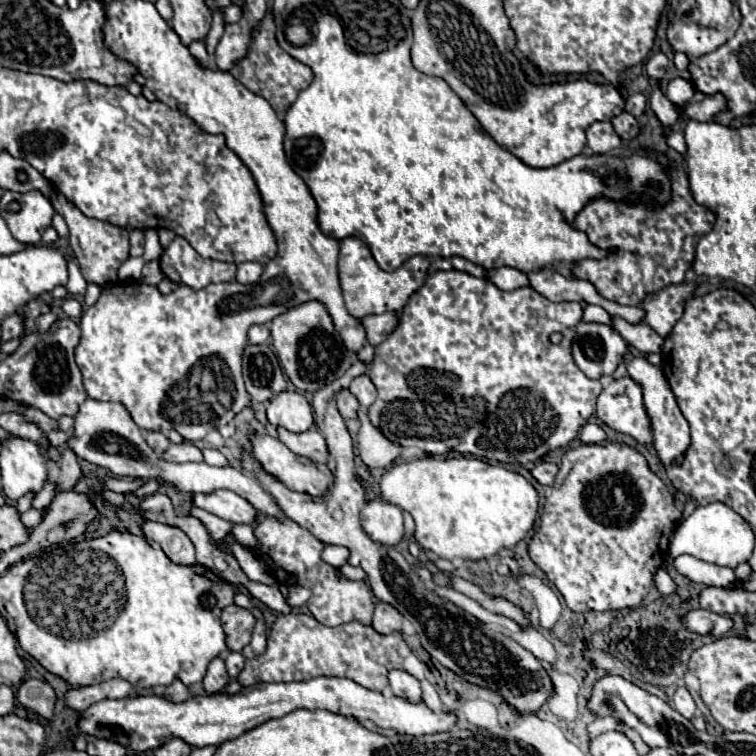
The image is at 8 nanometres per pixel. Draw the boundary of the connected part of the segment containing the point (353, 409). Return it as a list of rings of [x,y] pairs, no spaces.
[[[342,388],[342,390],[336,394],[336,402],[338,402],[338,410],[340,410],[342,418],[346,418],[346,420],[348,420],[348,418],[356,418],[356,412],[358,412],[360,404],[358,404],[356,396],[354,396],[350,390]]]

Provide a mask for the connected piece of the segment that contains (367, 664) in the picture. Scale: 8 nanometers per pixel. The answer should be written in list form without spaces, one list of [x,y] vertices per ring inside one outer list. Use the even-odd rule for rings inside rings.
[[[292,612],[276,618],[268,634],[266,652],[258,658],[246,660],[238,682],[240,686],[254,686],[260,682],[292,682],[310,680],[316,676],[340,676],[350,678],[368,690],[384,692],[388,686],[388,672],[392,668],[402,668],[408,654],[410,648],[400,632],[382,636],[372,626],[364,626],[360,622],[330,628],[320,624],[310,614]]]

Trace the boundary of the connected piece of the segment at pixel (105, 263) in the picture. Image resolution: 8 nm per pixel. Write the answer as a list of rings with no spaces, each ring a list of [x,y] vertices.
[[[56,192],[54,200],[54,208],[56,212],[66,220],[68,228],[70,228],[70,246],[74,252],[74,258],[78,260],[78,266],[86,278],[86,282],[94,282],[100,284],[100,288],[106,288],[108,284],[114,284],[116,272],[120,268],[120,264],[128,258],[128,230],[118,228],[114,224],[96,220],[96,218],[88,218],[84,216],[72,202],[68,202],[60,192]]]

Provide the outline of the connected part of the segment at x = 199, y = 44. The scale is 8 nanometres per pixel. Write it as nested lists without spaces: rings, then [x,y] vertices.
[[[196,40],[188,48],[190,48],[192,56],[196,56],[196,60],[200,60],[200,64],[204,64],[204,68],[210,66],[210,54],[206,52],[206,42],[204,40]]]

